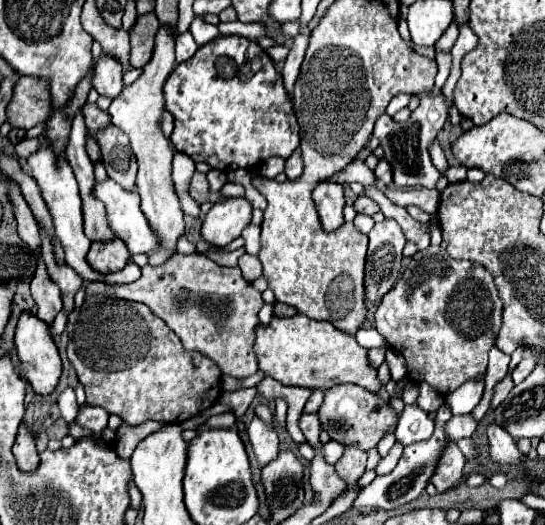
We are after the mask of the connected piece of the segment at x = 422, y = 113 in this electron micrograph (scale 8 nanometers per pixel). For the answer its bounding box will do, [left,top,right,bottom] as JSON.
[373,95,449,189]

